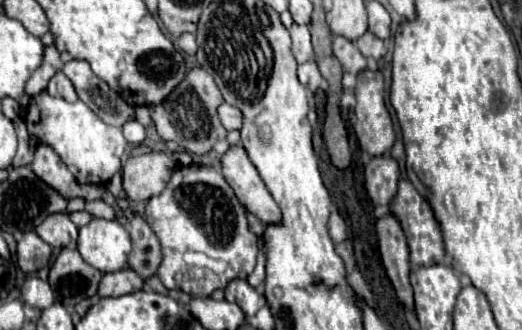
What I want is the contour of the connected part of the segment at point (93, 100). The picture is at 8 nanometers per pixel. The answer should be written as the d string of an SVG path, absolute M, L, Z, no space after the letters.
M70 60L68 64L64 64L62 72L74 84L78 98L104 122L122 128L126 122L134 120L134 106L130 106L120 94L110 90L110 86L90 70L88 62Z

